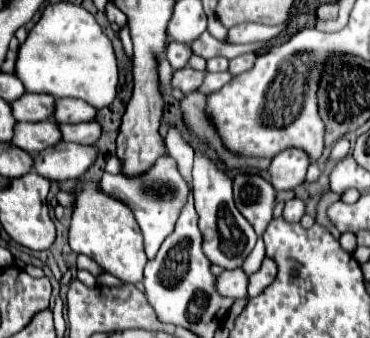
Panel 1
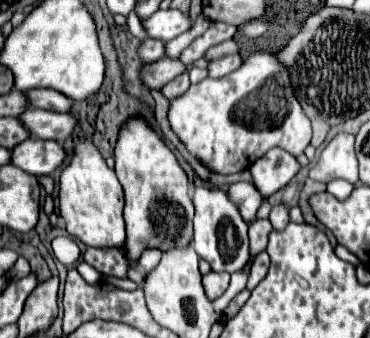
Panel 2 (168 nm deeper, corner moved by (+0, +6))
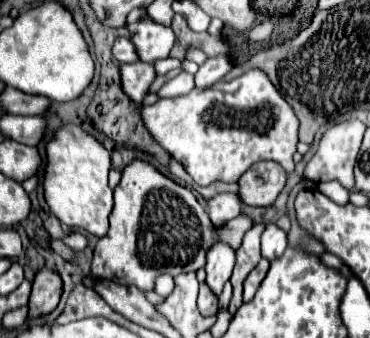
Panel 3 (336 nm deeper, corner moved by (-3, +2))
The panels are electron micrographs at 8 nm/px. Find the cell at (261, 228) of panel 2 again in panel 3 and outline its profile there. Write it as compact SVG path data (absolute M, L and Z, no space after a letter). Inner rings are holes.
M254 224L246 232L240 248L236 250L236 266L234 266L234 272L232 272L232 278L230 278L230 282L234 286L234 294L232 294L232 300L230 300L230 306L228 306L230 314L236 314L236 310L242 306L242 282L248 276L248 272L252 268L256 268L256 264L262 258L260 256L260 236L262 236L262 232L264 232L264 224Z

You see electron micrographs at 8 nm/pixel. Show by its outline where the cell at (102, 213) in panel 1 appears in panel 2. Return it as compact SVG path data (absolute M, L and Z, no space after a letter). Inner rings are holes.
M79 140L71 164L63 170L59 180L59 214L65 220L67 232L89 248L125 248L125 220L123 220L123 188L99 150L89 140Z

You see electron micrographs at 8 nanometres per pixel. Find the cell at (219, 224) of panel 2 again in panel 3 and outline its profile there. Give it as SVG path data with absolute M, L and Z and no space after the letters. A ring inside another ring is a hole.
M218 242L218 244L214 244L208 250L206 258L208 258L208 262L204 266L204 270L206 270L206 284L210 286L212 294L220 296L226 280L230 280L230 276L232 276L236 252L232 248L228 248L228 244Z

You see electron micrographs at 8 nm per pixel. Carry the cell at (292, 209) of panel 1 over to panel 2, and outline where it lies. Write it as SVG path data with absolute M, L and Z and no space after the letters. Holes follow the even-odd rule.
M277 204L277 206L273 206L269 220L271 220L273 228L277 228L277 230L285 228L285 226L289 224L289 206L285 206L285 204Z

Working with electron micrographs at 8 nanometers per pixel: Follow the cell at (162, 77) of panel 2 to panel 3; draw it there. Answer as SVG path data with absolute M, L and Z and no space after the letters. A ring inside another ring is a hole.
M144 62L120 64L122 90L136 104L140 104L142 98L148 94L148 88L154 78L156 78L156 72L154 72L152 64L144 64Z

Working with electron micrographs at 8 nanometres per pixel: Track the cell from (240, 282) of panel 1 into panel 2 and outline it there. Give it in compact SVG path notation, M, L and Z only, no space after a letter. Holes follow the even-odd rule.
M209 272L207 276L203 276L203 286L205 286L205 292L211 300L219 298L227 286L229 286L229 272Z

